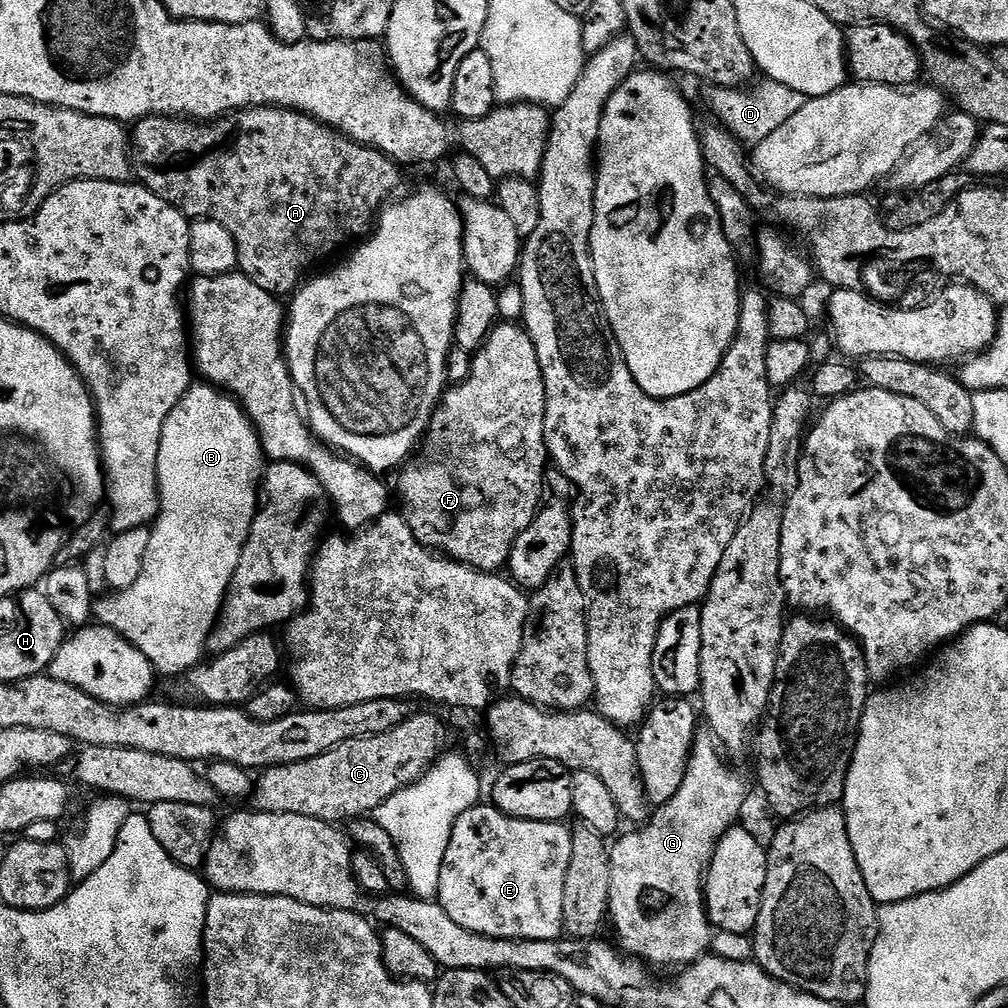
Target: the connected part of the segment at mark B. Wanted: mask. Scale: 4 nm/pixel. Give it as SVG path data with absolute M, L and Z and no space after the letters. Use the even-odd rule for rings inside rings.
M194 384L188 389L187 394L180 399L180 404L170 412L170 417L166 418L166 425L163 426L162 442L158 446L160 512L157 514L148 534L149 545L146 546L146 558L142 562L142 572L138 574L138 579L135 580L134 586L130 586L120 592L107 593L93 603L93 617L95 621L101 627L114 630L126 642L130 642L135 648L141 650L142 654L146 654L146 658L151 662L153 669L161 677L180 675L180 677L183 677L186 670L195 668L197 664L205 659L208 636L212 633L212 629L216 627L216 620L220 617L221 608L224 607L224 600L228 597L228 587L234 578L234 570L238 570L244 543L248 540L252 523L258 511L262 495L262 481L266 471L266 457L260 442L260 435L256 432L252 421L244 413L244 409L240 407L239 403L231 395L220 394L220 397L216 400L217 389L206 384L201 385ZM200 396L204 399L205 406L198 407L196 416L192 416L192 404L198 403ZM215 404L220 407L220 412L223 416L212 416L211 408Z

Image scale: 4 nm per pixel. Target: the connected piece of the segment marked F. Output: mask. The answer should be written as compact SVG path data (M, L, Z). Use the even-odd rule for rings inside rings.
M500 322L493 328L488 341L480 351L472 357L472 373L466 382L452 384L440 398L440 405L428 424L428 431L422 440L424 457L420 460L420 468L408 472L400 480L400 504L404 521L410 526L414 538L423 548L437 554L446 554L448 559L465 564L468 568L476 568L480 572L499 573L505 567L512 553L514 542L534 522L536 513L541 511L544 496L544 475L550 469L550 457L546 438L544 437L544 423L546 422L546 386L542 378L542 366L538 362L538 350L534 350L534 342L523 326L516 322Z

